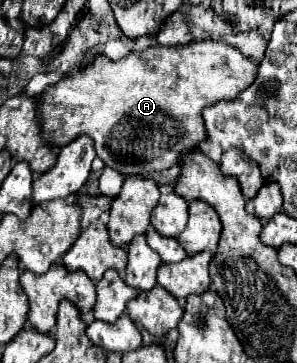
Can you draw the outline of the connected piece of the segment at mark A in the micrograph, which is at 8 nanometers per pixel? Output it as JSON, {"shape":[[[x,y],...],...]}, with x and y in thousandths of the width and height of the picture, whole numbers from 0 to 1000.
{"shape":[[[650,113],[636,124],[589,129],[502,129],[481,146],[434,146],[407,168],[367,168],[354,152],[327,152],[313,174],[219,207],[199,229],[152,245],[131,262],[131,333],[138,377],[152,394],[212,405],[273,366],[300,372],[320,394],[327,433],[407,482],[515,482],[603,449],[609,427],[670,405],[697,383],[690,339],[677,322],[684,295],[737,278],[791,273],[811,245],[838,240],[865,212],[865,179],[845,174],[805,135],[751,113]]]}

